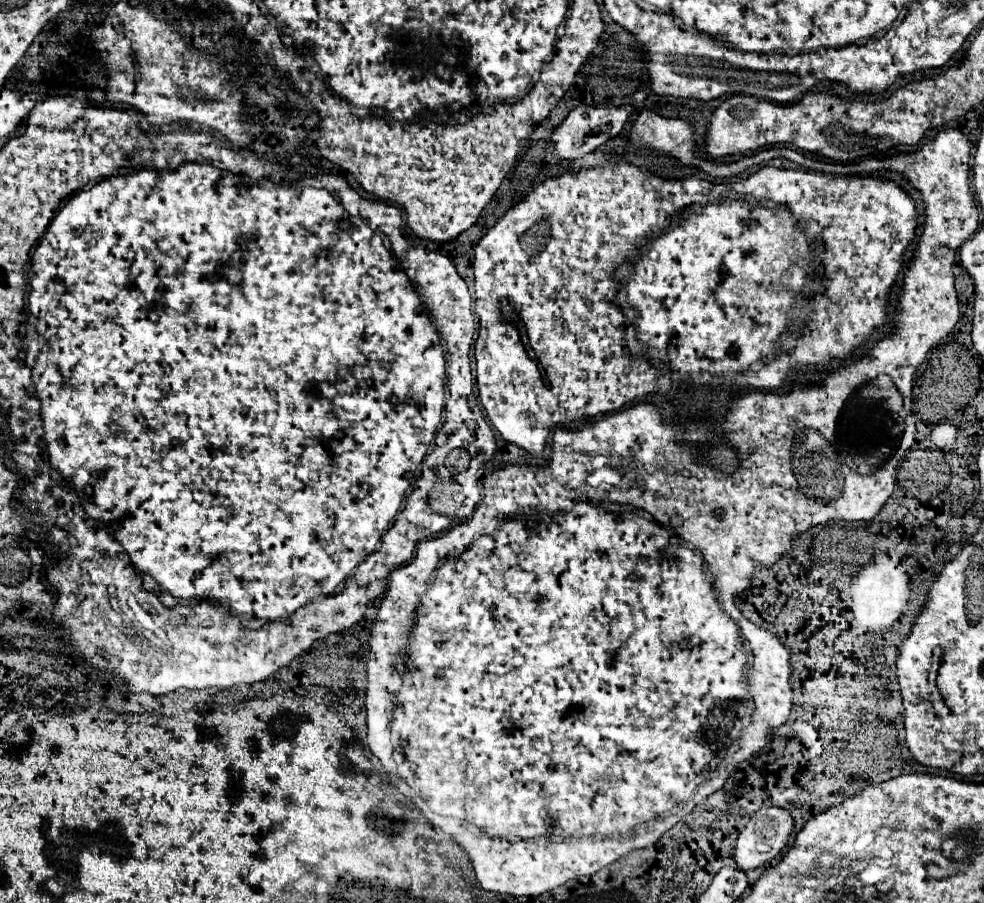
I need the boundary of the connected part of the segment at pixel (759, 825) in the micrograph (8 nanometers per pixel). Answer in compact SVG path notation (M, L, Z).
M762 807L762 809L758 809L750 817L750 821L746 823L744 831L738 835L738 841L736 841L734 859L738 863L738 869L748 871L748 869L770 863L774 857L778 857L788 847L792 831L794 831L794 817L790 815L788 809L784 809L784 807Z

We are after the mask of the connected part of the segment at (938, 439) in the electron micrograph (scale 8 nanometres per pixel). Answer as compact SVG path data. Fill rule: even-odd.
M938 423L938 425L934 425L930 437L932 437L936 447L946 447L946 445L950 445L954 441L956 427L950 425L950 423Z

